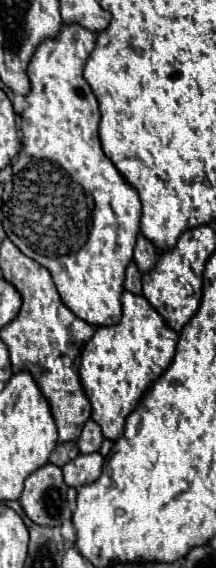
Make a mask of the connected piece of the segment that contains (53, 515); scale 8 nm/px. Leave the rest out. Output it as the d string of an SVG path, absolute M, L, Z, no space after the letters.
M47 463L25 479L25 489L19 499L25 515L45 527L57 527L71 519L67 505L67 485L61 469Z

